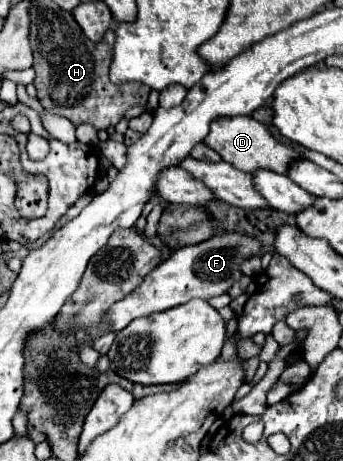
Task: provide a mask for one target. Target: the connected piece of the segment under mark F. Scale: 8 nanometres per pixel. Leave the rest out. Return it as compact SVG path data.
M242 233L214 235L208 241L174 251L174 255L170 255L162 265L158 265L150 275L146 275L142 285L138 285L138 289L134 289L130 297L124 297L122 301L118 301L118 305L110 307L110 313L106 313L106 321L110 321L110 331L118 333L132 319L166 311L190 299L212 299L216 295L226 293L232 287L232 283L236 283L242 277L238 269L240 263L256 255L258 251L260 243Z

